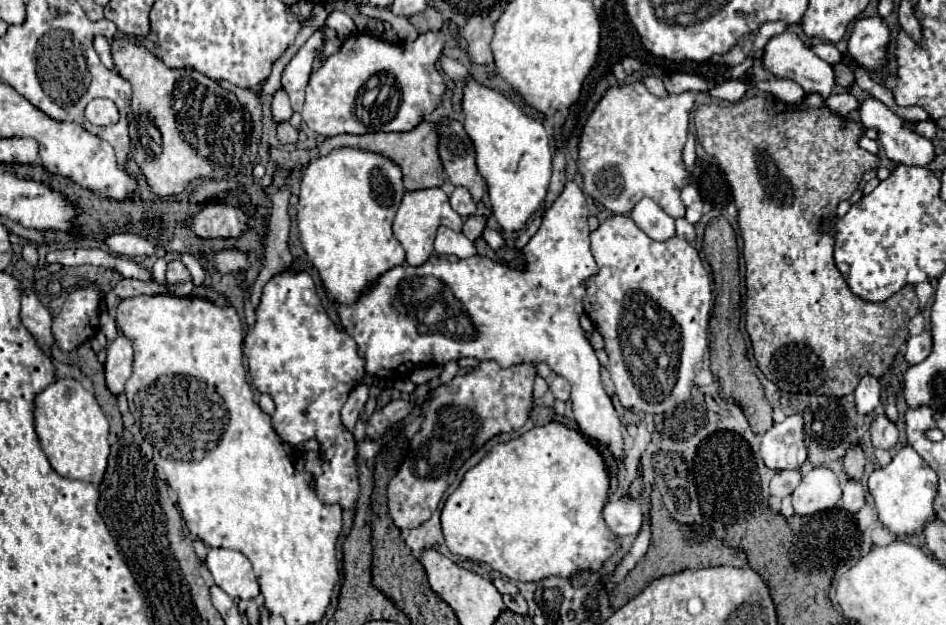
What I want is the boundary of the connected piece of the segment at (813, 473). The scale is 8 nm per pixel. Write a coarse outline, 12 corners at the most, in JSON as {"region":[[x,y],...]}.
{"region":[[815,467],[793,493],[795,515],[837,505],[841,485],[829,467]]}

